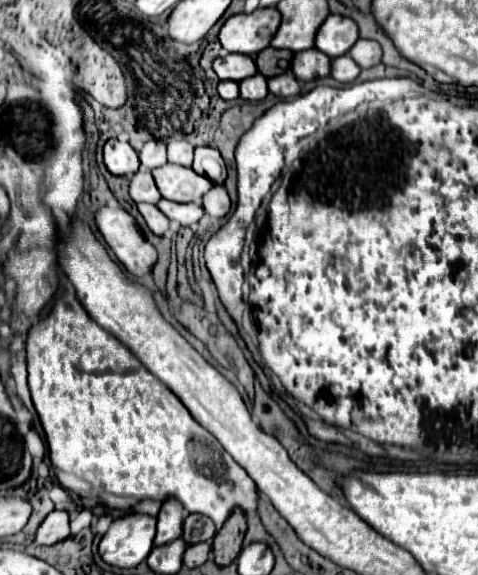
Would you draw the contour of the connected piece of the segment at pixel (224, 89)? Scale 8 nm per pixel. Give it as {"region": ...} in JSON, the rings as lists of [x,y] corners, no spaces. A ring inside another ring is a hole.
{"region":[[[220,81],[218,83],[218,93],[222,99],[236,99],[238,97],[238,83],[236,81]]]}

